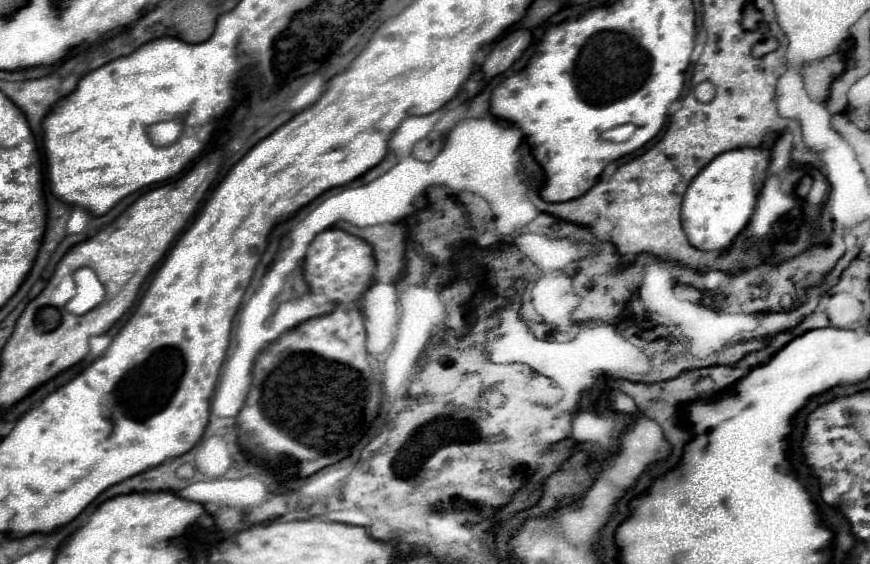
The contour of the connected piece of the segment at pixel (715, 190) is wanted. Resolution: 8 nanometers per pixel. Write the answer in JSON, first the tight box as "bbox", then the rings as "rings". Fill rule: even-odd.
{"bbox":[682,146,770,250],"rings":[[[770,146],[730,150],[714,158],[714,162],[710,162],[710,166],[706,166],[706,170],[694,178],[682,202],[682,228],[686,230],[692,246],[698,246],[700,250],[722,250],[730,246],[730,242],[754,214],[758,200],[756,184],[766,178],[770,154]]]}

